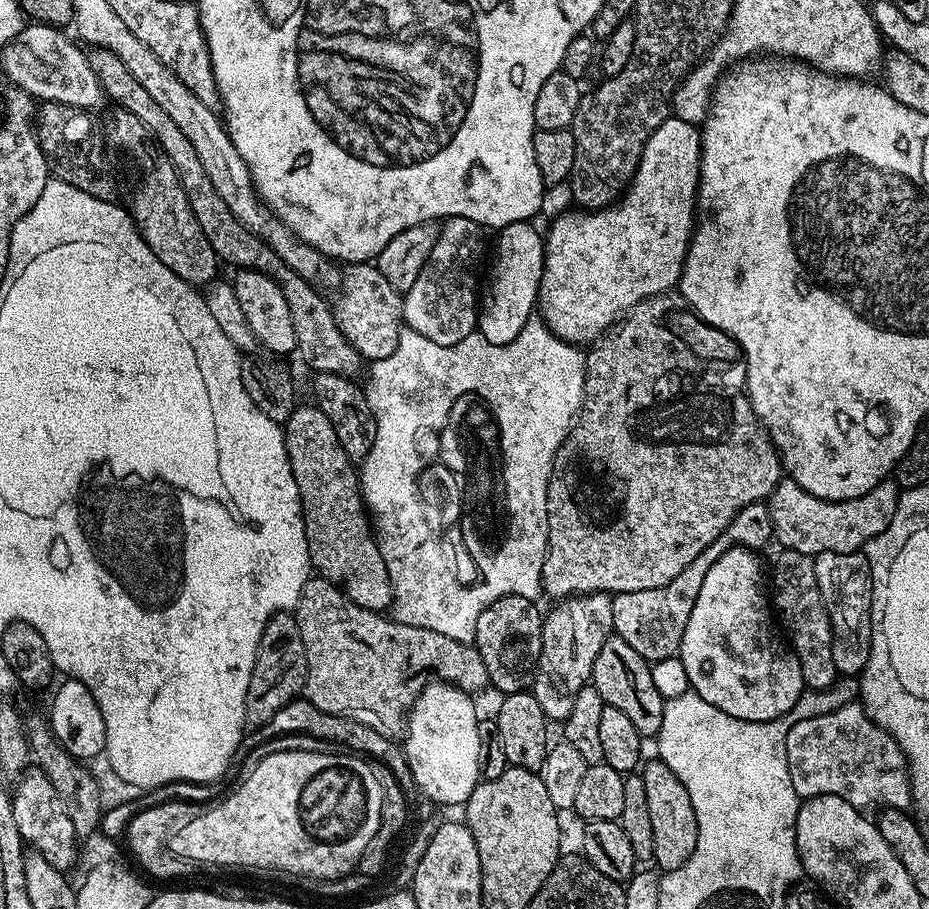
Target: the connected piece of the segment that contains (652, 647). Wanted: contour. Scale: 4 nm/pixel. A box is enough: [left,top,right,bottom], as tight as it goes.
[612,503,773,662]

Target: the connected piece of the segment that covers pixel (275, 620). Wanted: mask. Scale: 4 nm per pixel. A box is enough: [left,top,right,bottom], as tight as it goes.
[244,611,307,725]

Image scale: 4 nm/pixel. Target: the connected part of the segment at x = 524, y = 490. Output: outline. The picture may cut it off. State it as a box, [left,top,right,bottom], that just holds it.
[358,318,586,644]

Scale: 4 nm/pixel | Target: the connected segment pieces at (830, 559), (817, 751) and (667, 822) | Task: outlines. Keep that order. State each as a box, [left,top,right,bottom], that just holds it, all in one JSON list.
[[815,552,872,673],[786,702,909,810],[642,758,698,874]]

